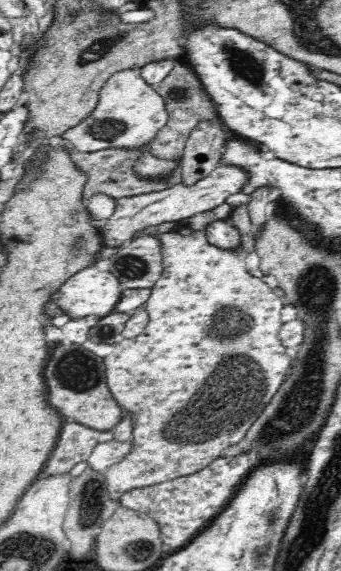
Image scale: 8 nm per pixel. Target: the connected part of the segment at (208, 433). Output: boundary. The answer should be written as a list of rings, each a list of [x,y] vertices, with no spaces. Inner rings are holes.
[[[239,206],[233,210],[229,222],[239,229],[241,233],[240,247],[236,251],[225,251],[225,249],[217,248],[215,245],[209,244],[206,230],[193,230],[189,226],[180,226],[171,231],[153,235],[159,239],[161,243],[161,260],[163,272],[152,286],[151,296],[147,300],[148,324],[143,334],[136,336],[134,339],[124,339],[122,342],[113,346],[113,352],[104,359],[106,369],[106,381],[111,391],[111,395],[121,410],[125,414],[129,414],[131,418],[135,418],[135,422],[139,422],[139,418],[145,412],[159,412],[163,410],[163,424],[133,424],[131,432],[163,432],[163,444],[157,444],[157,454],[127,454],[121,462],[112,464],[105,472],[104,479],[107,483],[107,490],[113,500],[118,500],[125,492],[129,492],[134,488],[143,488],[153,486],[154,484],[164,483],[177,477],[187,476],[199,472],[202,468],[209,466],[214,460],[224,456],[224,451],[237,444],[243,436],[249,431],[250,426],[256,422],[256,418],[261,411],[270,403],[272,396],[280,387],[281,378],[291,370],[293,364],[293,354],[285,345],[281,344],[278,336],[278,330],[283,324],[281,312],[285,308],[285,301],[282,295],[274,289],[269,288],[260,278],[254,277],[247,271],[246,261],[250,255],[254,255],[255,246],[255,229],[251,223],[251,217],[247,212],[247,206]]]

